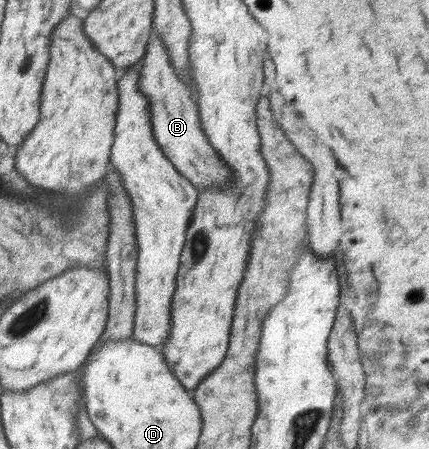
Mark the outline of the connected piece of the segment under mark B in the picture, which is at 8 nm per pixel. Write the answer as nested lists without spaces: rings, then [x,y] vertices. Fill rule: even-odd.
[[[157,37],[158,40],[146,48],[147,52],[143,66],[139,68],[139,84],[137,84],[139,91],[149,97],[151,127],[155,141],[166,158],[177,168],[177,172],[187,178],[196,189],[225,186],[229,180],[233,180],[233,171],[207,140],[200,123],[198,104],[193,90],[187,84],[183,84],[183,80],[179,80],[161,38]]]

